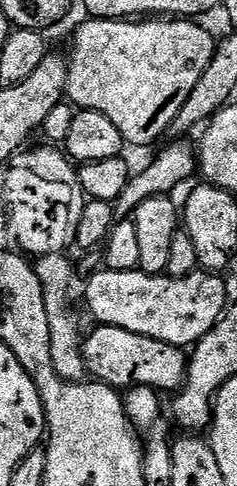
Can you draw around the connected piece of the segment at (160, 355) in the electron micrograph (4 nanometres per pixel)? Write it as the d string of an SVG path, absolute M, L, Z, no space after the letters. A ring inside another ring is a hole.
M97 325L96 330L87 331L82 342L82 353L86 360L88 374L97 382L105 382L108 386L131 388L133 386L150 386L157 392L164 390L179 391L188 372L189 355L181 347L166 344L162 340L154 340L150 336L138 336L138 332L126 332L126 328Z

